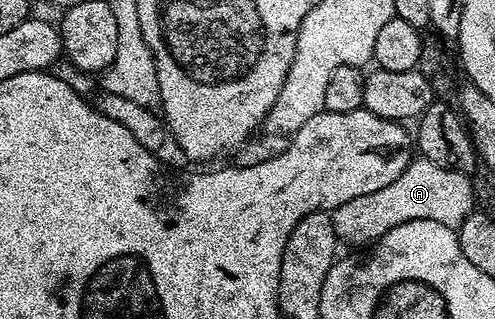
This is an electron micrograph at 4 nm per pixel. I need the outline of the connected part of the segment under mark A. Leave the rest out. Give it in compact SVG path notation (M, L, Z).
M423 157L413 158L392 183L369 195L348 200L331 212L335 235L341 242L363 243L364 235L373 238L386 233L402 222L424 218L440 222L450 229L457 229L475 210L476 198L471 178L451 166L432 163Z

